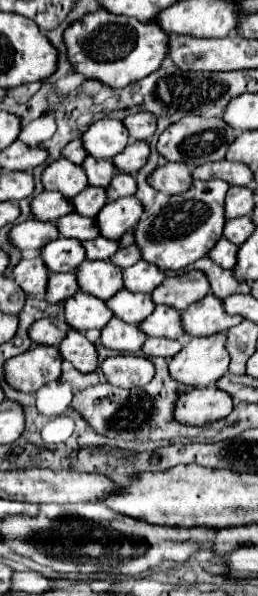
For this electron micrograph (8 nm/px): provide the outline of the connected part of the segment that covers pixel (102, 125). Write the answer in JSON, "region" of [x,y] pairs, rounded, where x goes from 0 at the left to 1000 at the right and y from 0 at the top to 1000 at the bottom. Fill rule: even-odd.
{"region":[[[403,196],[349,210],[349,216],[318,227],[318,237],[341,260],[434,267],[496,243],[496,216],[465,200]]]}

